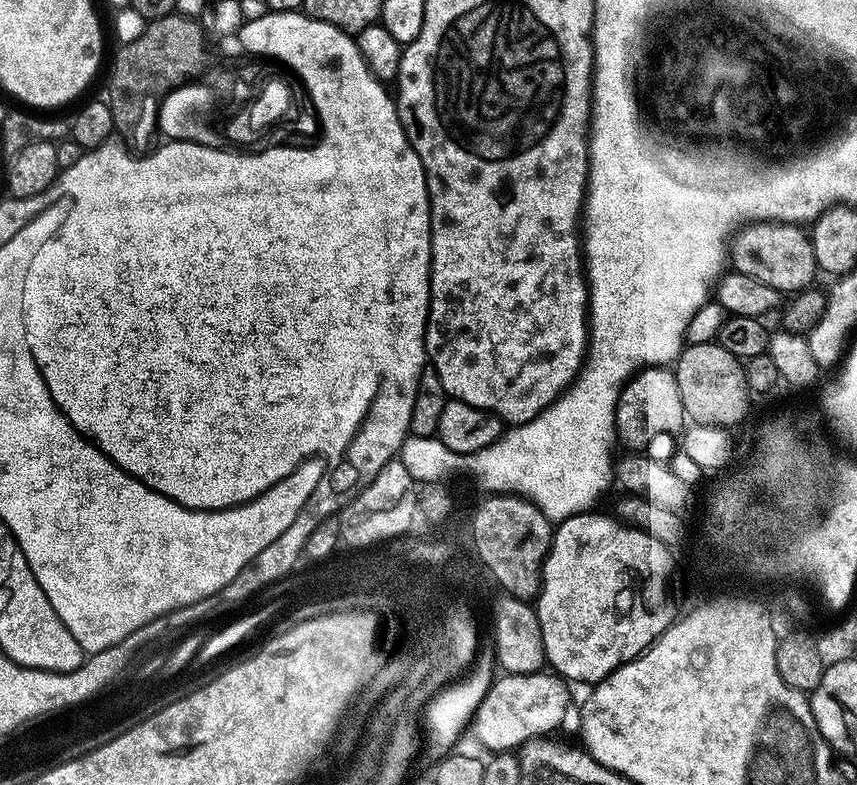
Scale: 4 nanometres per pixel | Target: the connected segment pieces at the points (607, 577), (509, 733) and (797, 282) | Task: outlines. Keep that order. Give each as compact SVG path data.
M589 510L559 521L552 534L548 555L544 558L540 591L534 600L536 617L542 630L544 659L553 673L568 682L581 680L587 686L599 684L621 664L636 659L672 625L671 615L654 612L654 596L651 596L650 602L636 602L640 600L636 596L644 596L644 584L618 588L618 574L608 574L608 558L612 562L622 558L616 556L620 554L620 546L612 546L612 542L608 542L608 538L612 538L610 524L615 519L613 515L599 516L596 510Z
M548 670L531 672L525 676L513 676L511 674L501 675L493 679L489 692L482 698L474 717L470 723L470 732L476 735L476 740L484 748L492 748L493 753L507 752L519 749L529 740L547 737L568 716L568 688L559 675Z
M783 222L745 223L731 237L730 264L735 271L746 274L750 278L758 278L758 282L766 282L768 288L774 288L780 294L784 294L784 292L788 292L787 294L795 294L809 287L815 281L812 279L818 276L816 259L814 258L814 250L812 249L809 233L803 227Z

